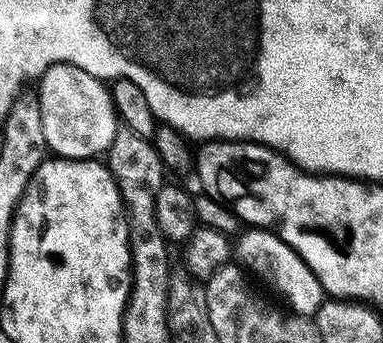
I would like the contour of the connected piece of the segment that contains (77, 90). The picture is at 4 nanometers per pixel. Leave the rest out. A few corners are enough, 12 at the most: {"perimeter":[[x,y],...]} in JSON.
{"perimeter":[[66,62],[39,79],[46,147],[96,159],[119,129],[104,81]]}

